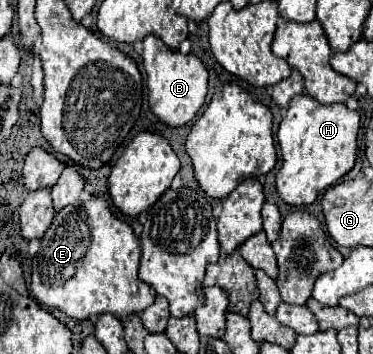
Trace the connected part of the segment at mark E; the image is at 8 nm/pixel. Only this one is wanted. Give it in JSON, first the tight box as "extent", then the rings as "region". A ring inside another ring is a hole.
{"extent":[31,197,155,321],"region":[[[91,197],[87,203],[69,205],[63,211],[55,213],[49,231],[41,239],[41,249],[33,259],[31,291],[35,299],[47,309],[59,309],[73,319],[89,319],[101,313],[111,313],[123,321],[129,315],[139,315],[145,311],[149,305],[153,305],[155,299],[155,295],[151,295],[151,287],[147,283],[141,283],[137,277],[139,259],[141,245],[133,235],[133,229],[109,211],[109,205],[103,197]]]}

